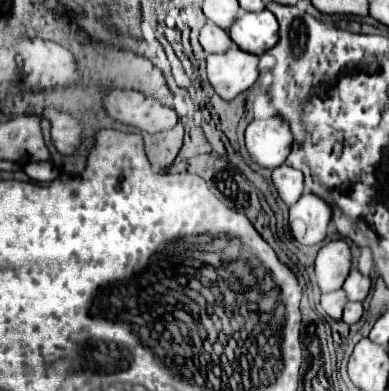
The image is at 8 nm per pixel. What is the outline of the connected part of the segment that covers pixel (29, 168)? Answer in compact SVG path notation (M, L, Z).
M31 162L25 166L25 174L35 182L51 182L59 176L51 162Z

